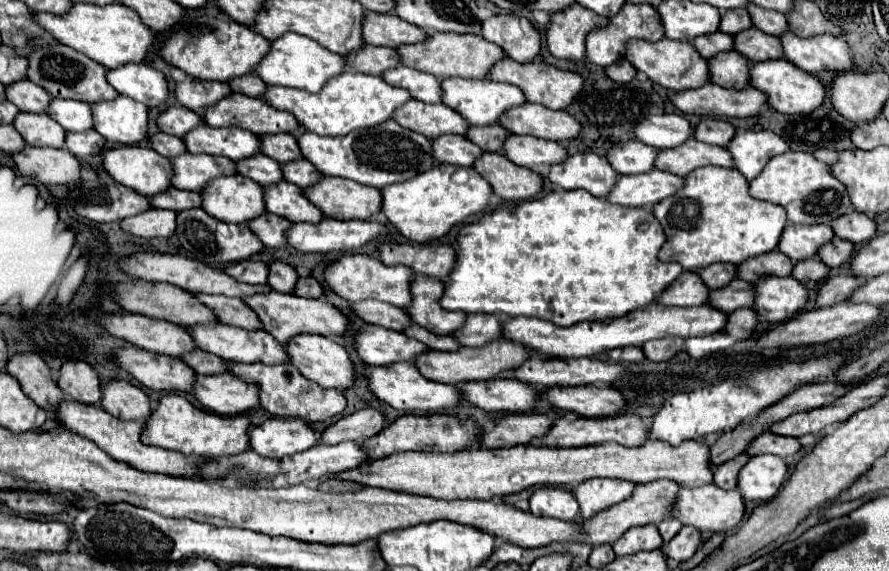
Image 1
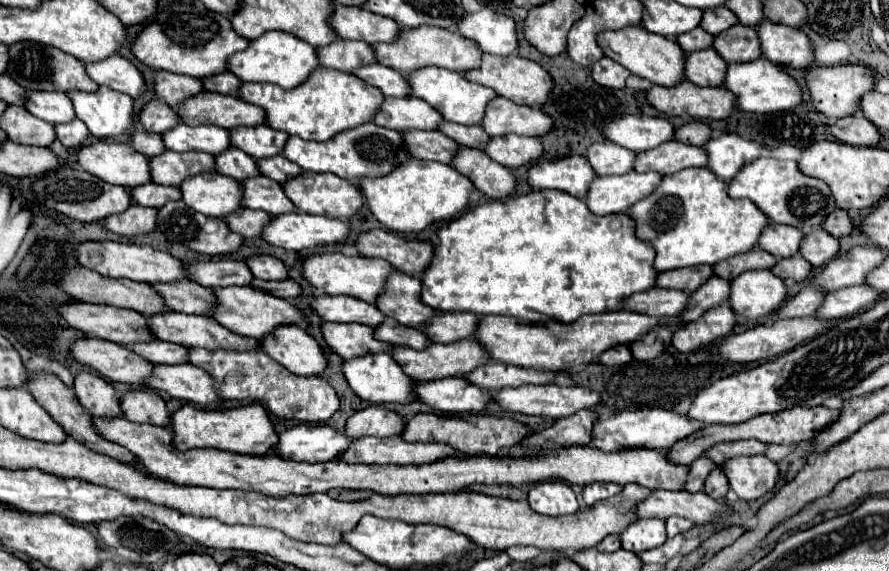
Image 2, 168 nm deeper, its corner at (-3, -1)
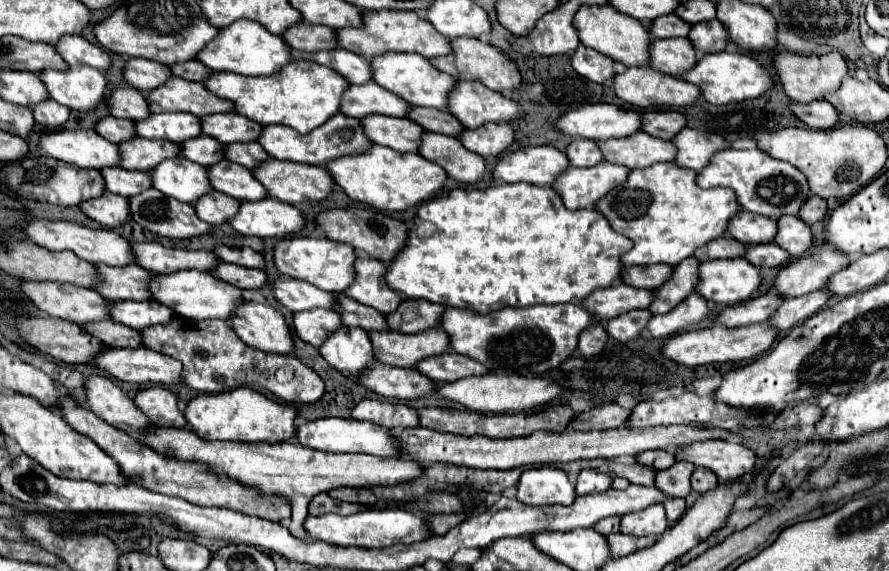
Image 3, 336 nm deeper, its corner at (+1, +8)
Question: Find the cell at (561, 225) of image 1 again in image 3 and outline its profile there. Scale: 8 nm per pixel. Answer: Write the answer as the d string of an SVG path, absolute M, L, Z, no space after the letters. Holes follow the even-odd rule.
M500 184L500 186L490 186L486 190L456 188L456 190L448 192L448 194L442 194L442 196L436 196L434 200L424 202L418 208L416 220L414 220L414 228L410 230L408 244L396 256L396 260L388 266L386 278L388 278L388 286L392 286L396 292L404 294L406 298L424 298L428 302L444 304L448 308L470 308L474 312L488 314L488 312L496 312L496 310L500 310L504 306L524 308L524 306L534 306L534 304L582 302L594 290L612 286L614 282L618 282L622 278L624 264L620 262L620 254L626 254L628 250L632 250L632 240L624 238L622 234L616 234L616 230L612 230L612 226L608 226L608 218L604 218L604 214L600 214L596 208L588 208L588 210L564 210L564 202L560 202L560 194L556 194L556 190L552 190L552 186Z

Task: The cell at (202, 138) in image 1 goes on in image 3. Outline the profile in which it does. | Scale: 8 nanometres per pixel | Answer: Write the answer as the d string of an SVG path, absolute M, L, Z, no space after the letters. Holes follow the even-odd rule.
M166 112L166 114L150 114L144 122L140 120L136 126L138 136L154 138L154 140L170 140L182 144L186 140L198 138L200 132L200 118L188 112Z

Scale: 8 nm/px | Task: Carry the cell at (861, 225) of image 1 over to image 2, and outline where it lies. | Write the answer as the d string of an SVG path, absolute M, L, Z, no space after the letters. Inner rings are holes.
M834 209L826 219L824 219L824 225L822 225L830 235L834 237L844 237L848 233L852 233L852 223L850 223L850 217L844 209Z

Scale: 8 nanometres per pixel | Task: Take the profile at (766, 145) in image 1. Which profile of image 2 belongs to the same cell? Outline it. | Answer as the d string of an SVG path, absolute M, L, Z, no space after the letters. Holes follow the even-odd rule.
M734 133L712 137L708 143L704 143L702 149L708 157L706 167L722 181L732 179L732 175L740 171L740 165L750 163L762 153L762 147L756 141L742 139Z

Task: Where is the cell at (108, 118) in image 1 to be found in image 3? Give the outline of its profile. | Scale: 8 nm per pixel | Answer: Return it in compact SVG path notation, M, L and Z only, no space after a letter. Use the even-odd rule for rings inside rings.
M70 66L66 72L44 70L40 74L40 80L46 84L50 98L76 112L94 112L106 94L106 74L90 66Z

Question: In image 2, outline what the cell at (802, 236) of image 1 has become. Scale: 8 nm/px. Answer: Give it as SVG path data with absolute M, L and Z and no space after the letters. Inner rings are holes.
M766 225L764 231L758 237L758 247L772 253L776 259L792 257L800 249L800 239L804 237L802 231L796 231L796 227L784 227L784 225Z

